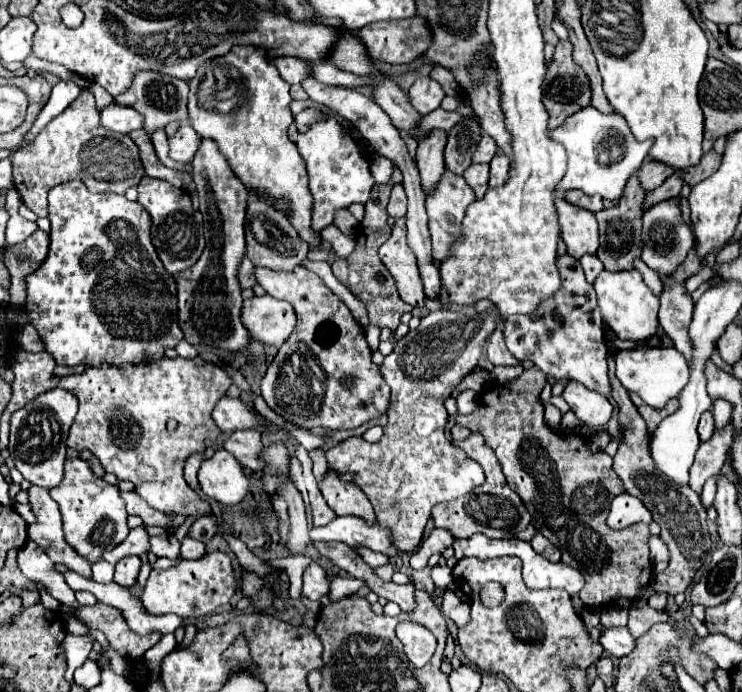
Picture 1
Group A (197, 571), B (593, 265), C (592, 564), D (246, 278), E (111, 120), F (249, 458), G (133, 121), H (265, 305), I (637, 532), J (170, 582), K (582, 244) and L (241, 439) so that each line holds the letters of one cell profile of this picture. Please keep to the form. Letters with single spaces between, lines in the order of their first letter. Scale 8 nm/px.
A J
B
C I
D
E G
F L
H
K

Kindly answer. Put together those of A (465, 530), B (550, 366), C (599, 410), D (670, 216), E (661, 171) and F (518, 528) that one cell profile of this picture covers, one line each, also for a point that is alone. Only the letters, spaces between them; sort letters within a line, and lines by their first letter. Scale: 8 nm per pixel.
A F
B
C
D
E

